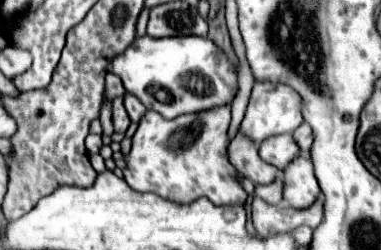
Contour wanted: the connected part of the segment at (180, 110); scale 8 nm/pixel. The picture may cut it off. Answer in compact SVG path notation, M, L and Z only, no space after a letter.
M144 35L114 59L112 71L120 75L128 93L134 93L146 109L154 109L166 119L232 105L238 93L238 71L228 55L214 41L198 35L164 39Z

